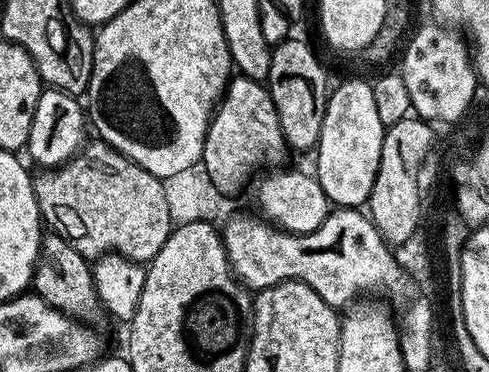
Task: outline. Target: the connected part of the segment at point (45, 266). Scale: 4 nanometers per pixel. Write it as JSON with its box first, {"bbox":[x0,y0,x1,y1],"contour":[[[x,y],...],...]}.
{"bbox":[31,233,106,327],"contour":[[[48,233],[40,240],[40,255],[36,259],[36,268],[32,274],[31,286],[42,301],[49,303],[64,315],[69,315],[80,322],[98,327],[106,312],[103,303],[97,296],[93,283],[92,267],[89,260],[84,259],[70,241],[55,233]]]}

